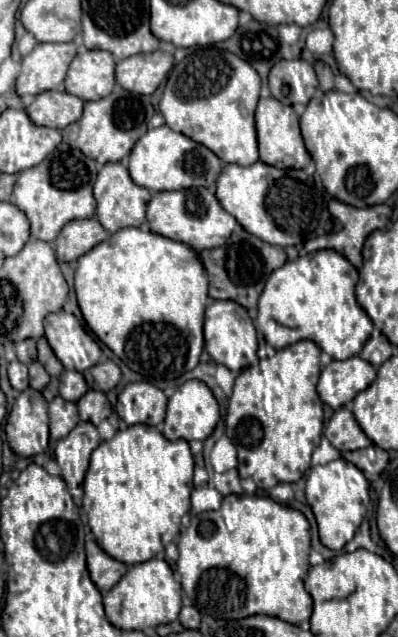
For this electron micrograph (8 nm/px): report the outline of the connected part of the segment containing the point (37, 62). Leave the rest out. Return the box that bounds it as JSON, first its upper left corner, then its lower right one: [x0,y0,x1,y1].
[16,43,74,97]

